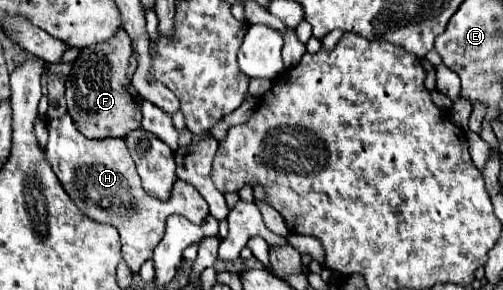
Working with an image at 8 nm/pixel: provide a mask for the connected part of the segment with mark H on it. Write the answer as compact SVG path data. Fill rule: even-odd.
M69 114L49 122L49 142L45 154L75 206L91 220L111 224L119 230L123 260L131 272L139 272L141 264L153 256L153 248L163 238L165 220L169 214L185 216L193 224L201 224L209 214L207 202L185 180L175 182L175 188L171 190L171 196L167 200L155 200L143 190L136 166L131 162L131 154L123 140L89 140L75 128Z

